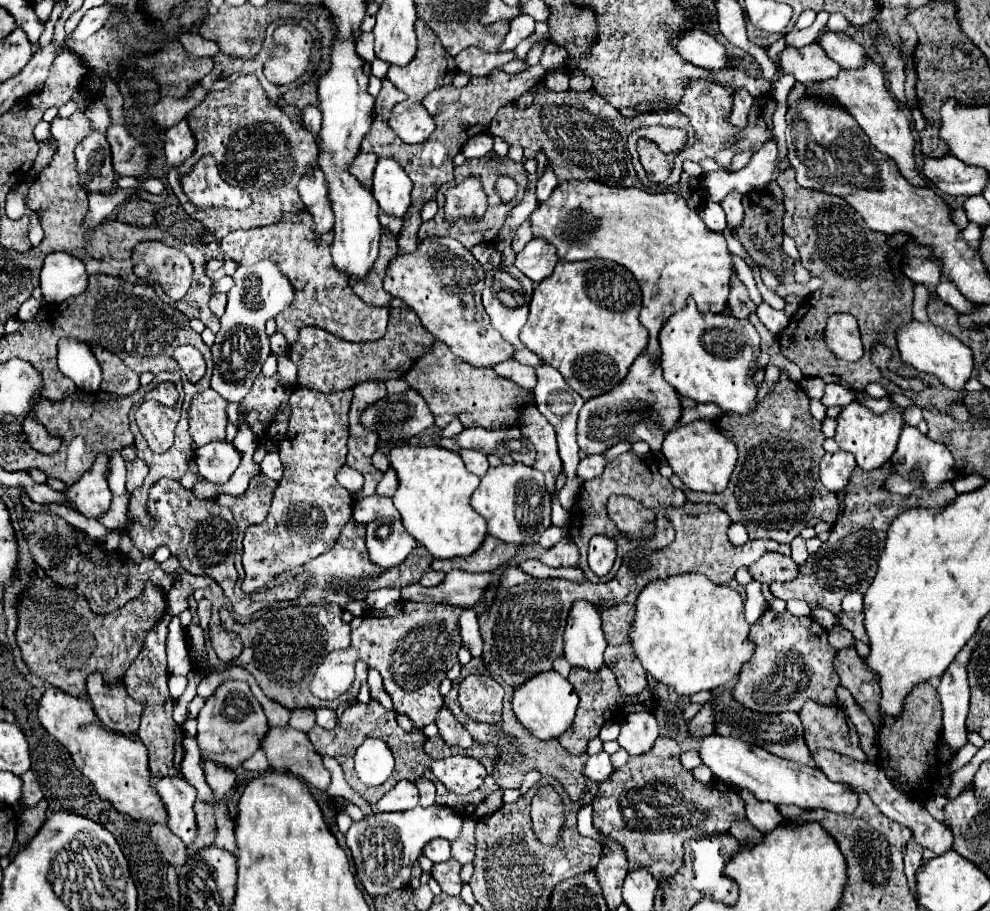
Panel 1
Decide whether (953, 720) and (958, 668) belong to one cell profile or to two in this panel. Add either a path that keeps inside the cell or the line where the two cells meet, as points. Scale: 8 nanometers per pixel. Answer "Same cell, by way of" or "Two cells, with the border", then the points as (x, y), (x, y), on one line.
Same cell, by way of (952, 719)

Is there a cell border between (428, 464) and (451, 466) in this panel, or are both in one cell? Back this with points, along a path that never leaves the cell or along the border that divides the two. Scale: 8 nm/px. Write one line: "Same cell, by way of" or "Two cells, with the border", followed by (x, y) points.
Same cell, by way of (440, 467)

